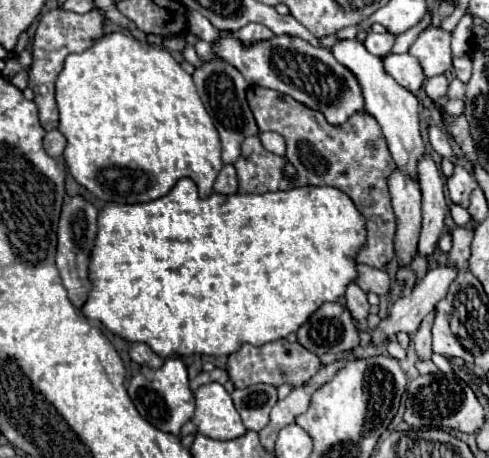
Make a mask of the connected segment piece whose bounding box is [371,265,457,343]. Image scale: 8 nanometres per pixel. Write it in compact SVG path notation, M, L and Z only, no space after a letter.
M443 265L443 267L429 269L427 275L413 287L411 295L401 297L401 299L397 299L397 301L393 303L393 307L389 309L389 317L385 317L385 319L381 321L381 325L379 325L377 329L373 329L373 333L371 333L371 335L373 335L373 341L375 341L375 343L387 343L387 337L389 337L389 335L395 335L395 333L399 333L399 331L405 331L405 333L417 331L421 319L423 319L429 311L433 311L435 305L447 295L447 289L449 289L449 285L453 283L455 277L457 277L457 267L455 267L455 265Z

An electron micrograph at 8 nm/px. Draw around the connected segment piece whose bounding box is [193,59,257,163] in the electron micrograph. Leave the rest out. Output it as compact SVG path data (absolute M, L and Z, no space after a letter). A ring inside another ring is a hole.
M213 59L211 63L203 63L201 69L195 69L193 81L195 81L197 93L207 109L207 113L213 117L213 123L219 131L221 147L223 147L223 163L235 163L241 155L243 139L249 135L257 135L257 125L255 125L255 119L251 115L251 109L245 99L245 91L249 87L247 81L243 79L243 75L239 75L239 71L235 67L227 65L225 61L219 61L219 59Z

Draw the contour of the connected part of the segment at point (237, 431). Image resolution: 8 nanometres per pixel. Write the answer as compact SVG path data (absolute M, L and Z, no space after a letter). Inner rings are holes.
M207 383L195 391L193 423L199 433L219 441L237 439L247 433L231 395L219 383Z

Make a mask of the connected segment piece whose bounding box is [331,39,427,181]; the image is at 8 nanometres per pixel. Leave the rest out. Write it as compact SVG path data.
M341 41L337 43L333 49L333 55L339 63L343 63L347 69L351 69L357 79L359 79L359 85L363 89L363 97L365 97L365 111L369 115L373 115L377 119L377 123L381 125L383 129L383 135L387 139L387 145L389 145L389 151L393 155L393 161L397 163L399 171L413 179L413 181L419 181L419 171L417 171L417 165L419 161L423 159L427 147L425 147L425 141L421 137L421 123L419 123L419 101L413 93L409 93L407 89L399 87L399 83L395 83L395 79L391 79L391 75L387 75L383 71L383 61L381 57L375 57L371 55L363 43L359 41Z

